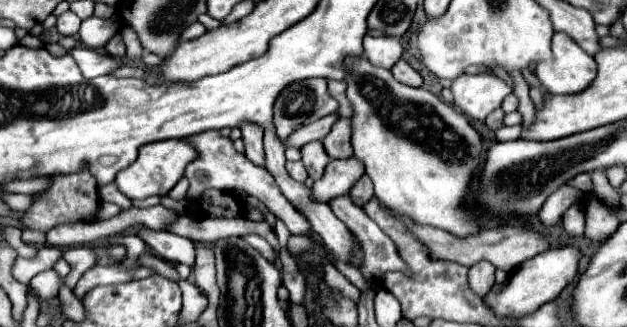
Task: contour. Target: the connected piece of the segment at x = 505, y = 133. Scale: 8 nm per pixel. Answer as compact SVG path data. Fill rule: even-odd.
M516 125L516 127L502 127L502 129L496 131L496 139L498 141L516 141L516 139L520 139L520 133L522 133L520 125Z

